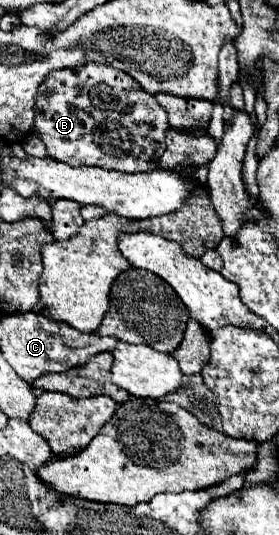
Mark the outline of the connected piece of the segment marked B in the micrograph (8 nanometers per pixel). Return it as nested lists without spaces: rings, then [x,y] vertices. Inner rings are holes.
[[[89,61],[89,63],[79,65],[79,67],[67,67],[67,69],[47,73],[45,81],[39,85],[37,95],[35,95],[35,123],[33,123],[33,129],[39,133],[41,141],[45,143],[47,153],[55,159],[63,159],[65,163],[71,163],[71,165],[97,165],[97,167],[107,167],[107,169],[125,171],[125,173],[141,173],[141,171],[151,171],[151,169],[159,167],[159,159],[165,151],[165,135],[169,131],[169,125],[167,125],[167,111],[157,103],[155,95],[147,93],[139,83],[135,83],[135,79],[131,75],[127,75],[121,69],[111,67],[109,63]]]

